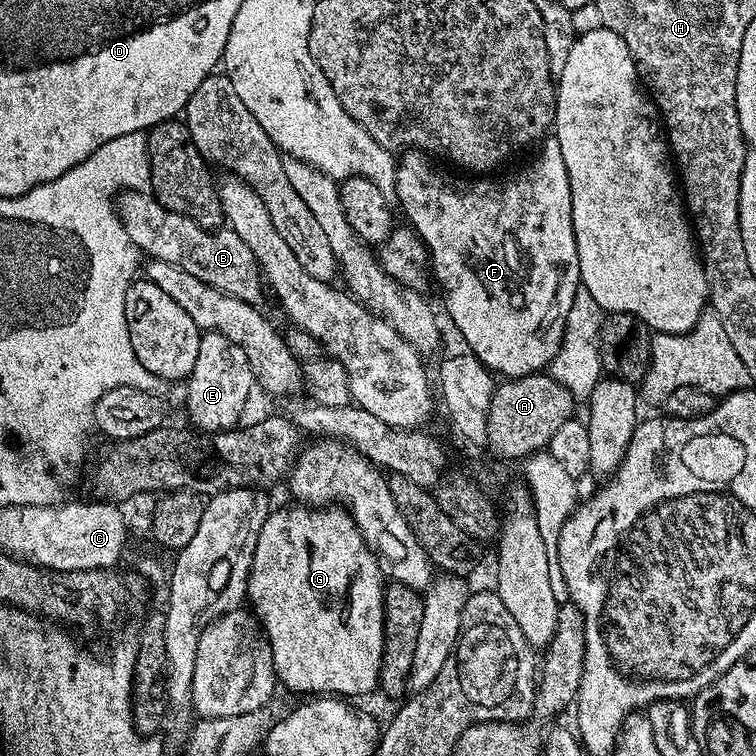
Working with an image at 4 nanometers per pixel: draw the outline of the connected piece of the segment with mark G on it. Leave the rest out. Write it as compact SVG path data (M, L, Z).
M296 506L300 508L280 508L269 511L266 522L258 534L258 542L252 555L252 569L248 575L247 603L261 628L272 651L272 661L276 679L292 692L310 692L306 694L335 694L340 698L364 696L367 692L376 692L380 682L380 667L384 661L384 589L386 576L381 561L362 538L360 528L352 513L343 506Z

